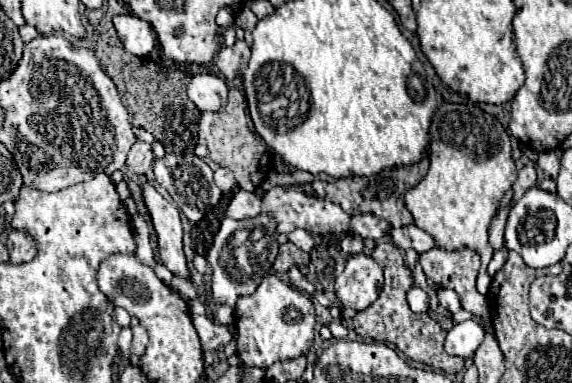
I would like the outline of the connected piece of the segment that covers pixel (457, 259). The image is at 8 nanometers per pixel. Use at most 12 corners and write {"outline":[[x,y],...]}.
{"outline":[[433,248],[421,254],[425,276],[459,294],[473,316],[489,318],[475,288],[479,252]]}

